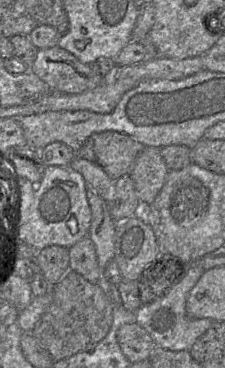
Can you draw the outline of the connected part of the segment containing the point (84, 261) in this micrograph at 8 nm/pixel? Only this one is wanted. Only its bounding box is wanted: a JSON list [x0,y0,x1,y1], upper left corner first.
[69,236,99,284]

